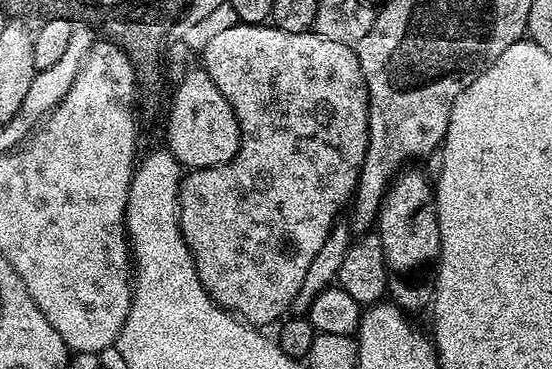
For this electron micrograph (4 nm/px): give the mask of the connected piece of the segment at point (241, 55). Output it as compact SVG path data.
M240 22L239 25L224 29L218 36L211 37L202 51L202 69L214 80L218 92L226 96L230 108L240 125L240 147L226 164L211 166L205 170L192 170L183 175L180 183L180 231L192 253L198 272L198 280L204 285L206 293L229 312L235 312L243 321L264 328L267 322L283 319L289 313L302 276L314 260L318 248L326 241L326 236L337 225L340 209L353 201L356 185L360 179L360 169L368 147L368 85L362 76L358 56L353 47L338 44L338 40L326 40L314 32L282 32L282 28L271 24Z

